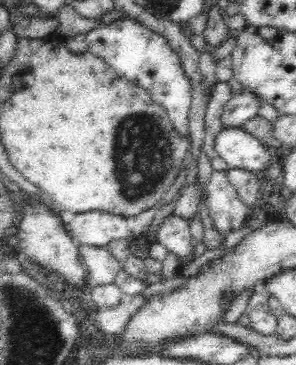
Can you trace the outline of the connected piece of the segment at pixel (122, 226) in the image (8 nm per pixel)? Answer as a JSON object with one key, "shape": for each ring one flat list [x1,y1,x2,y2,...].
{"shape":[[90,211,76,215,67,225,74,242,94,247,107,246,112,240,133,238,126,218,109,212]]}

